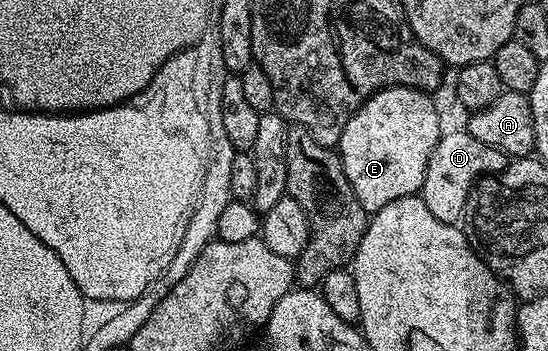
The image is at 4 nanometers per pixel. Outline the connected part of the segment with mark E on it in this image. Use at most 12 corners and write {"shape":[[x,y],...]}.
{"shape":[[376,92],[336,153],[373,212],[421,191],[444,133],[429,93]]}

